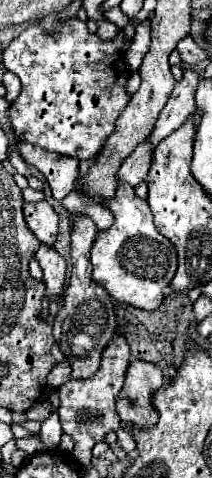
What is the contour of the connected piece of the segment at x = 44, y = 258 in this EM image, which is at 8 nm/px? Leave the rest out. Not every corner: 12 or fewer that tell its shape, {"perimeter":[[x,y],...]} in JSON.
{"perimeter":[[40,246],[36,260],[44,270],[42,306],[64,292],[66,262],[52,246]]}

